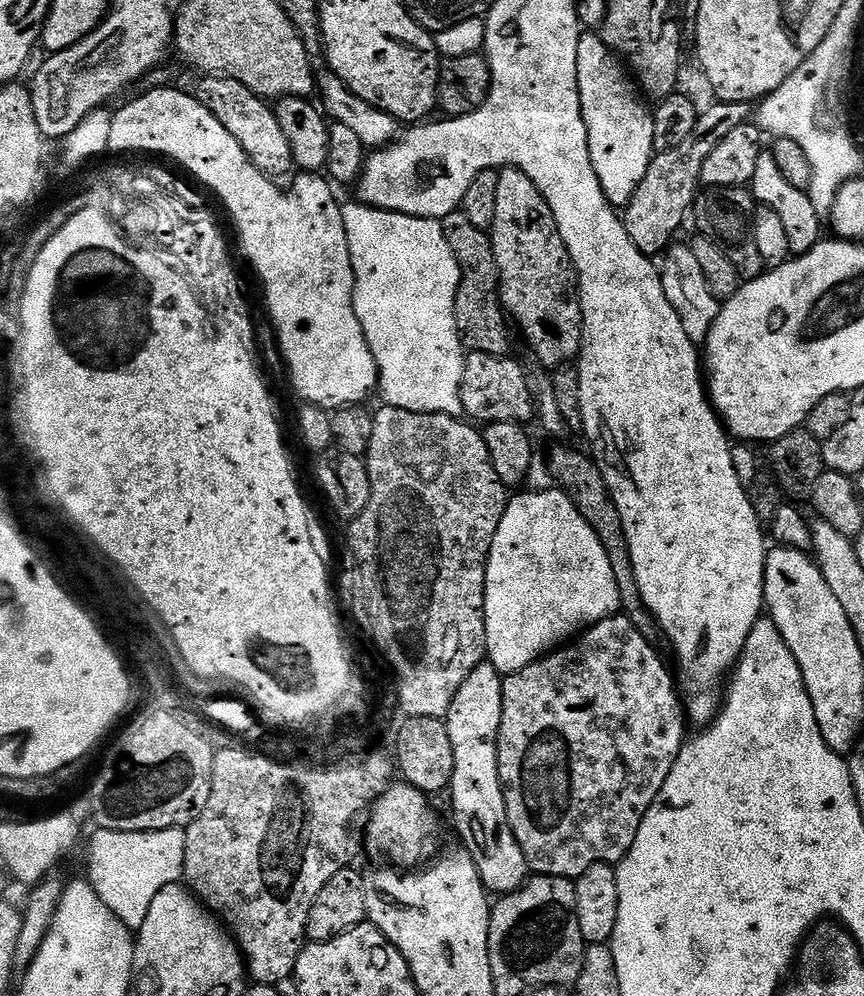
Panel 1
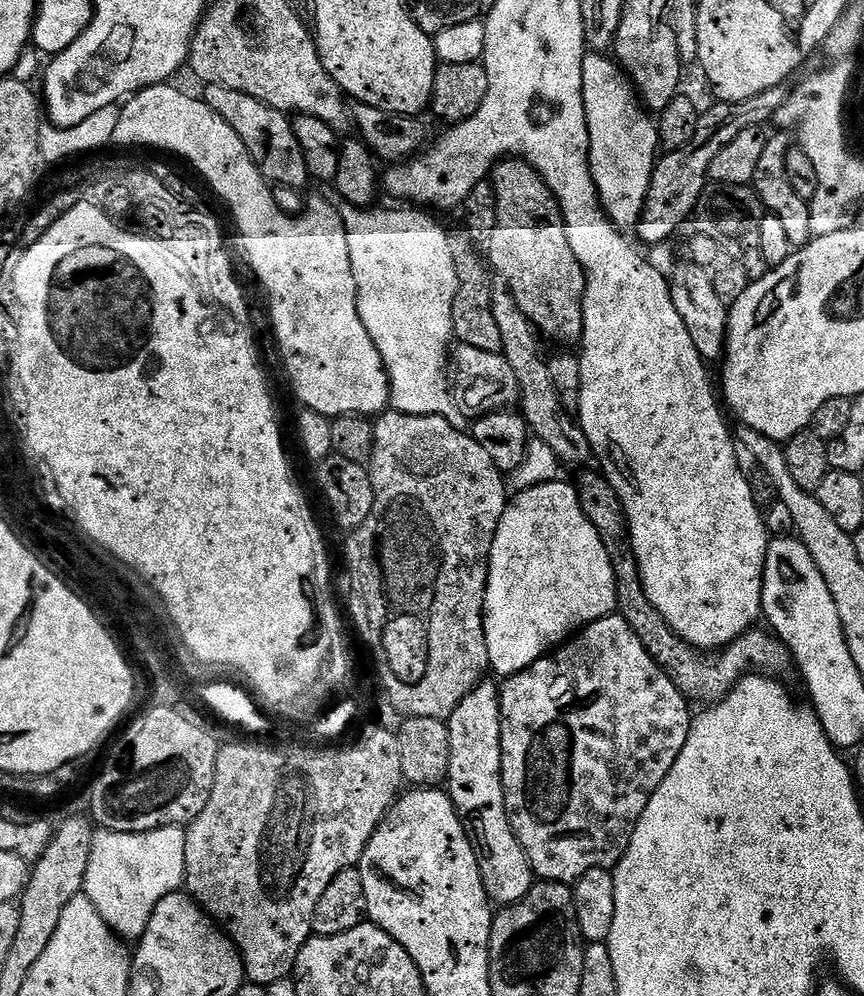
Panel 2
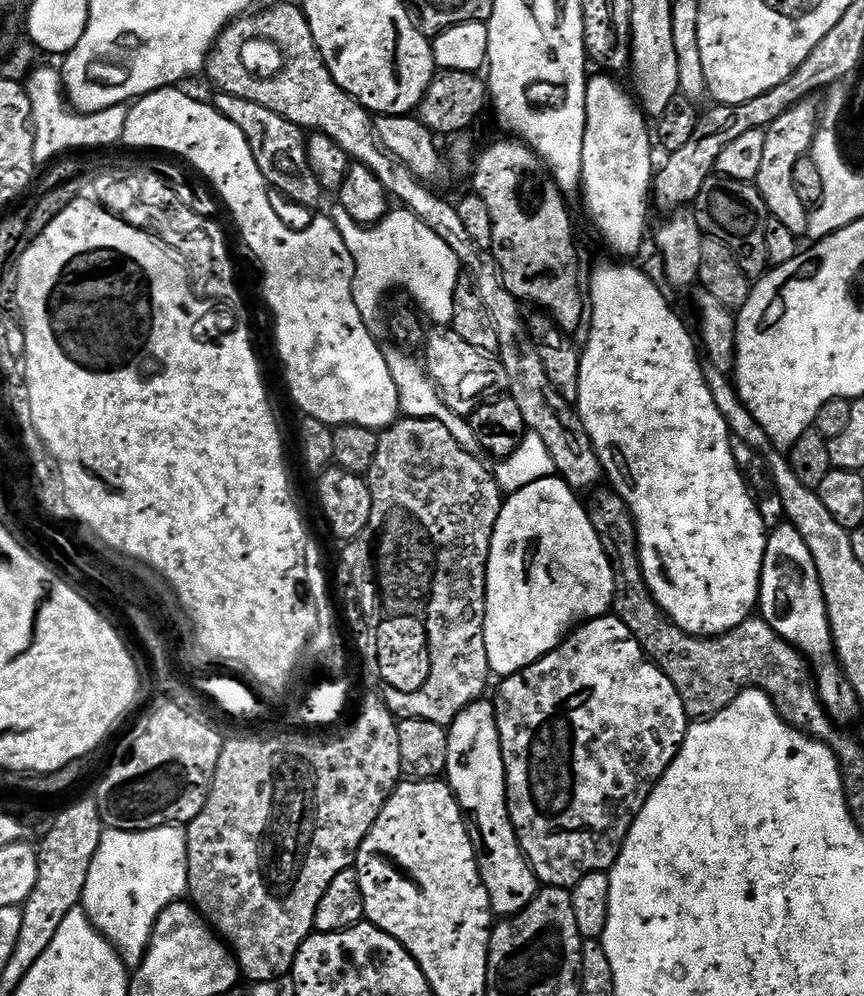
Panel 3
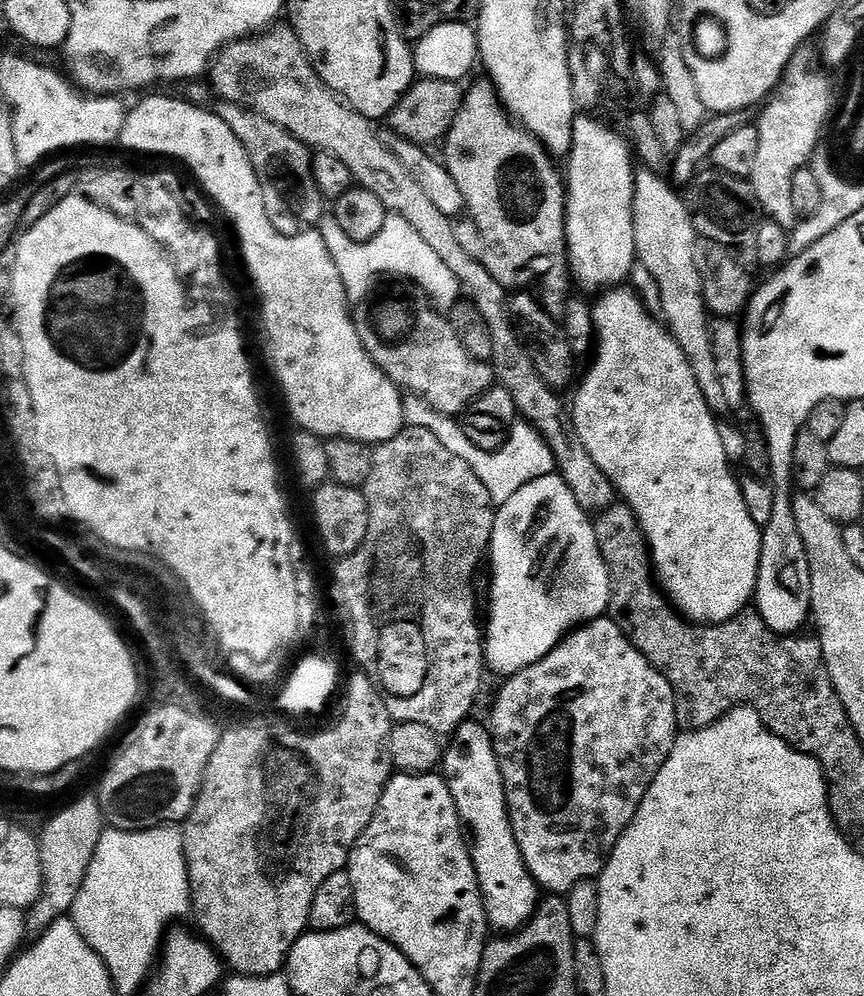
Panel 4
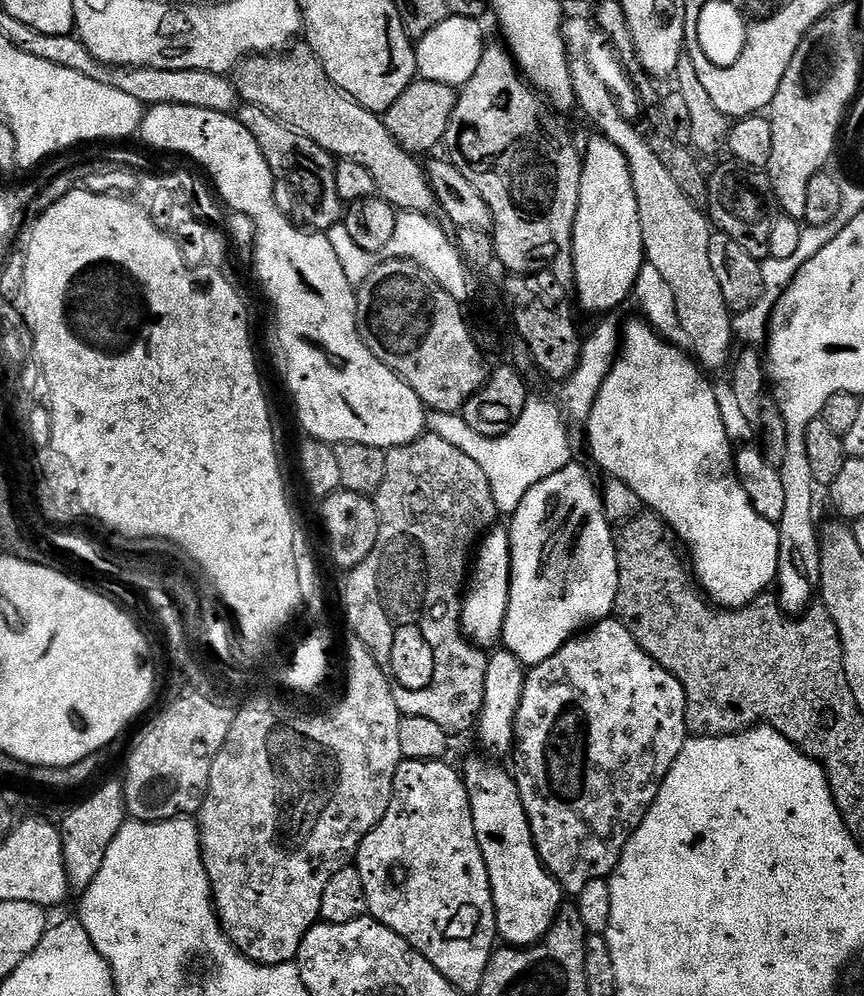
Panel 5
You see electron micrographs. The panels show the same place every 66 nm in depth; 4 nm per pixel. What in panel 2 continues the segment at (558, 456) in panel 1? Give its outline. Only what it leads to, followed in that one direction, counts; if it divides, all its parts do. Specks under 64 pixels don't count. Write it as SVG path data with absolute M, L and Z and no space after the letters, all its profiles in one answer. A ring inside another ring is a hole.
M599 471L584 472L580 481L575 481L576 493L580 495L580 505L586 514L586 518L594 526L594 530L602 538L606 546L606 554L614 566L614 578L616 579L616 612L638 634L642 646L654 658L654 662L678 686L685 700L693 705L711 706L719 704L732 693L732 687L744 676L753 670L757 673L773 678L783 677L783 672L793 667L792 653L788 647L774 634L767 631L756 632L749 630L743 632L732 644L726 648L709 651L701 654L692 645L687 644L678 633L672 629L654 610L650 598L646 598L644 584L640 580L640 568L636 565L636 554L632 551L632 537L628 530L628 516L624 512L622 502L610 486L610 482Z

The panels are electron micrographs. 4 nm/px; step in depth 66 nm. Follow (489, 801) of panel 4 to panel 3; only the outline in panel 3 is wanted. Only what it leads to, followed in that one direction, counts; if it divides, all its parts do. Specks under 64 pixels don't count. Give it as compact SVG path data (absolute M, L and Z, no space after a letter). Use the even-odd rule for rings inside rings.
M481 698L466 706L448 728L446 783L452 787L469 823L468 832L476 848L480 877L490 894L493 913L500 918L515 916L536 897L538 881L508 811L508 772L502 758L496 706L491 699Z

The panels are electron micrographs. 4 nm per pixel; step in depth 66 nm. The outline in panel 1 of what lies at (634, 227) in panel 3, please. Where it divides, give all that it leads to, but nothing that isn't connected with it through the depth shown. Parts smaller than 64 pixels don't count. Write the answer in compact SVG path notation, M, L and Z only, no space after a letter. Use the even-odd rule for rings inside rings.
M592 30L585 31L578 42L578 90L594 172L598 174L612 207L623 210L628 207L642 178L646 178L646 170L650 170L656 152L653 113L643 104L645 101L629 69L604 43L603 35Z

